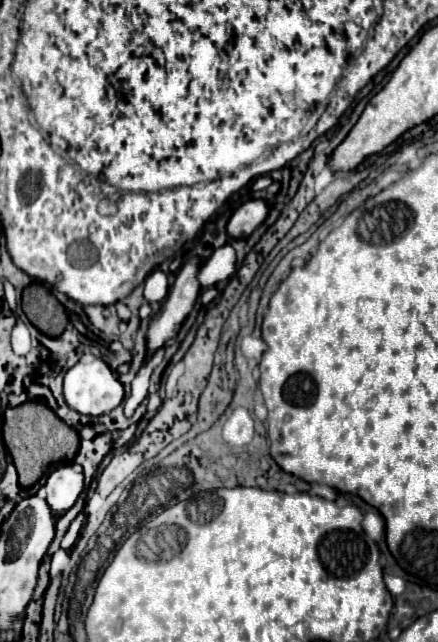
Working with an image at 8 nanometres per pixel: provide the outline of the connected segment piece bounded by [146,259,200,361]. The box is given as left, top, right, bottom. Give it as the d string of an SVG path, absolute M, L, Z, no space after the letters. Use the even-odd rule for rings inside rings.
M190 259L182 267L160 311L152 317L146 333L146 361L152 359L160 349L164 349L166 341L176 337L184 319L192 311L192 305L200 291L200 283L196 279L198 269L200 269L200 259Z

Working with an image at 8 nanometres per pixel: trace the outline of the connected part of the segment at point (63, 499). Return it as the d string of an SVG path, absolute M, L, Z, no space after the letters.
M66 463L48 475L48 481L44 485L46 503L50 505L50 511L56 519L76 503L78 495L82 493L82 483L82 469L76 463Z

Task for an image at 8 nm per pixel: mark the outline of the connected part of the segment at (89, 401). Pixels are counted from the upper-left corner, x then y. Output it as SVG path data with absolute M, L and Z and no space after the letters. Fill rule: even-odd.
M82 355L82 359L66 371L64 375L64 399L70 409L78 411L80 415L88 417L100 417L110 413L114 407L118 407L124 399L124 389L116 377L116 373L100 359L92 355Z

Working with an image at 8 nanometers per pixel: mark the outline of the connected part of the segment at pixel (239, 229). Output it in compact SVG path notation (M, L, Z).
M252 199L238 207L226 225L226 233L230 239L250 237L252 231L266 219L268 207L262 199Z

